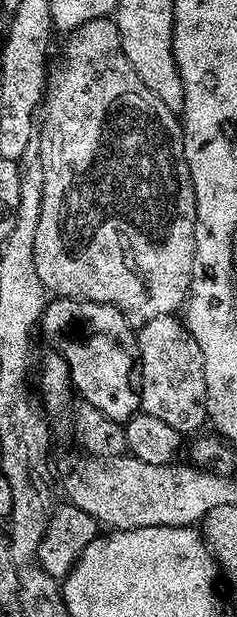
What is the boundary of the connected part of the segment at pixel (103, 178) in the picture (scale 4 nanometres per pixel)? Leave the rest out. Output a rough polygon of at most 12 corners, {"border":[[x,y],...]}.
{"border":[[115,20],[67,34],[34,267],[140,323],[188,300],[184,134]]}

